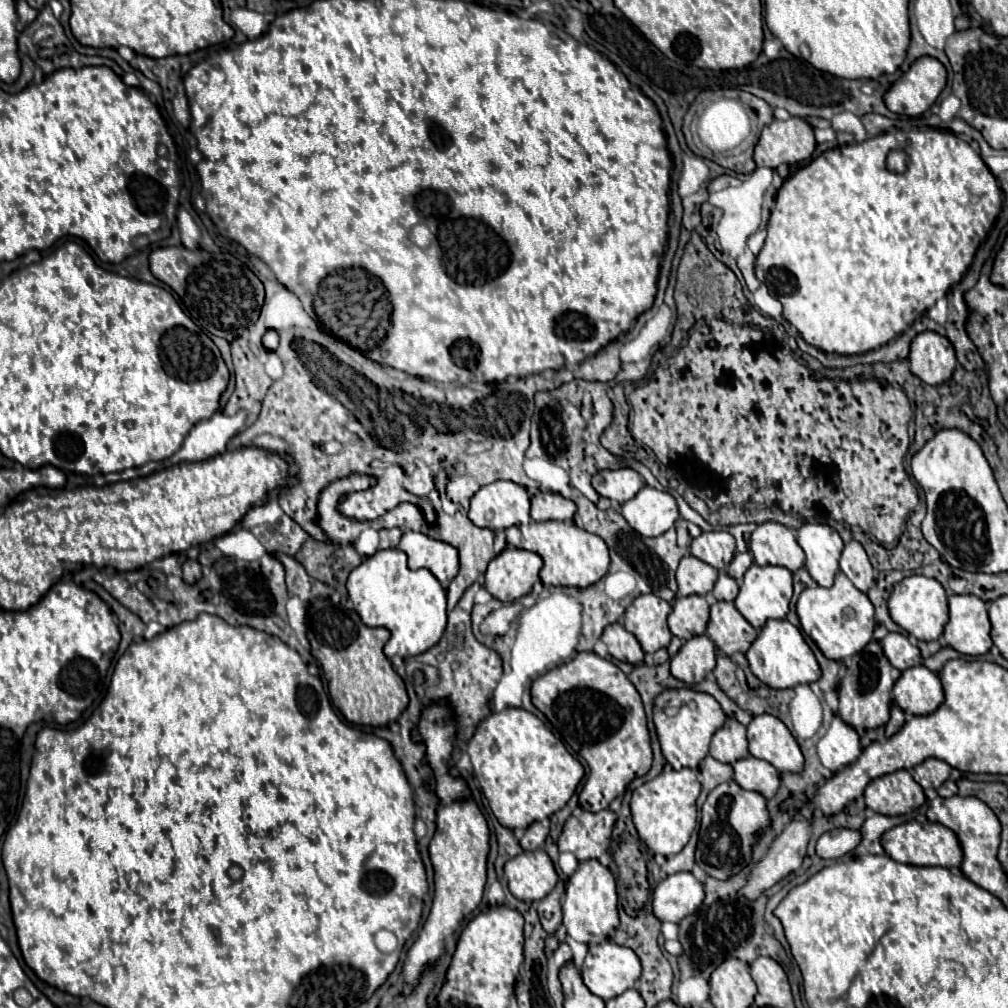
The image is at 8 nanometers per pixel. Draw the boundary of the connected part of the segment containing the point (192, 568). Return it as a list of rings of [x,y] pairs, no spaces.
[[[189,558],[182,566],[182,578],[188,584],[194,584],[202,577],[202,567],[197,560]]]

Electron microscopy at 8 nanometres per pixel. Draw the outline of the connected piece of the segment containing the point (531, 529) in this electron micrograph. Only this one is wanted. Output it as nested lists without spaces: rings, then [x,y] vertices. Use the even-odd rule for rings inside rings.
[[[531,522],[527,526],[513,526],[507,530],[507,542],[509,546],[531,550],[543,558],[543,568],[541,568],[541,582],[545,586],[573,586],[577,590],[585,590],[593,584],[597,584],[605,574],[609,572],[609,550],[607,544],[583,530],[577,528],[573,522]]]

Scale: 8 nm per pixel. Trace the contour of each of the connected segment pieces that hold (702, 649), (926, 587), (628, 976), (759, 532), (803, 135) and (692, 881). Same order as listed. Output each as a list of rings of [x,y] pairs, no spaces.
[[[709,636],[687,640],[675,658],[671,658],[671,674],[685,684],[699,684],[715,668],[715,644]]]
[[[913,574],[895,584],[895,590],[889,598],[889,614],[905,632],[913,634],[917,640],[939,640],[945,624],[949,622],[947,592],[935,578]]]
[[[605,942],[589,946],[579,970],[589,992],[607,1002],[633,988],[633,982],[641,976],[641,962],[633,950]]]
[[[777,522],[759,524],[751,534],[749,552],[755,554],[759,566],[783,566],[791,572],[799,570],[805,562],[803,550],[797,544],[793,532]]]
[[[801,118],[773,120],[763,128],[761,140],[755,146],[757,166],[777,168],[779,164],[797,164],[809,160],[815,150],[813,128]]]
[[[691,872],[667,876],[653,892],[653,914],[661,922],[681,922],[703,902],[703,884]]]

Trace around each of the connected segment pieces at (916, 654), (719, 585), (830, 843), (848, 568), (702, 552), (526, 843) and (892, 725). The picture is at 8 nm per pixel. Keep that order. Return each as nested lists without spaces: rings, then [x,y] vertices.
[[[889,632],[883,640],[883,650],[885,650],[885,656],[889,658],[889,662],[897,668],[897,670],[909,670],[911,666],[921,666],[923,664],[923,658],[921,658],[921,652],[917,646],[913,646],[907,636],[903,634],[895,634],[895,632]]]
[[[719,572],[719,578],[713,588],[713,596],[717,600],[735,600],[737,594],[739,594],[739,584],[727,572]]]
[[[835,828],[825,832],[817,840],[817,856],[821,858],[841,858],[851,852],[861,842],[861,832],[851,828]]]
[[[849,542],[845,544],[845,550],[839,560],[841,572],[859,588],[863,594],[869,592],[869,588],[875,584],[875,572],[873,566],[859,542]]]
[[[725,530],[703,532],[691,544],[691,554],[717,570],[727,570],[731,558],[735,556],[735,538]]]
[[[539,822],[531,824],[531,826],[525,830],[523,838],[519,840],[521,846],[523,846],[523,850],[537,850],[537,848],[543,848],[543,842],[547,840],[547,830],[549,830],[549,828],[543,826],[543,824],[539,824]]]
[[[893,704],[893,706],[891,706],[891,718],[889,718],[889,722],[885,724],[885,734],[887,734],[887,738],[893,736],[895,732],[899,732],[899,730],[903,728],[903,724],[905,724],[905,712],[903,712],[897,704]]]

